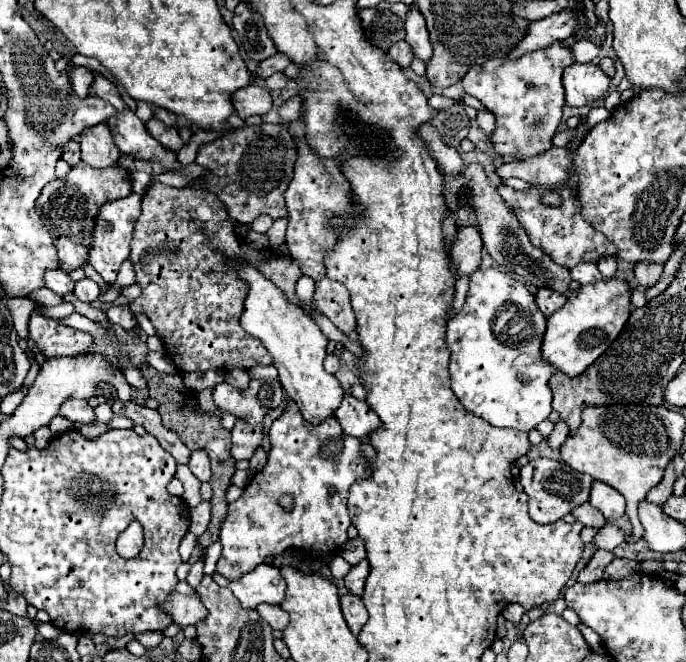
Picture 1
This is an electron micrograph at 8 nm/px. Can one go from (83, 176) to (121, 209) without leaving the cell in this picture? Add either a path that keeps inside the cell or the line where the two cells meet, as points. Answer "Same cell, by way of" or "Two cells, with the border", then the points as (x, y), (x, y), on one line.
Two cells, with the border (89, 262), (95, 221), (100, 208), (106, 202), (127, 198), (133, 193)

